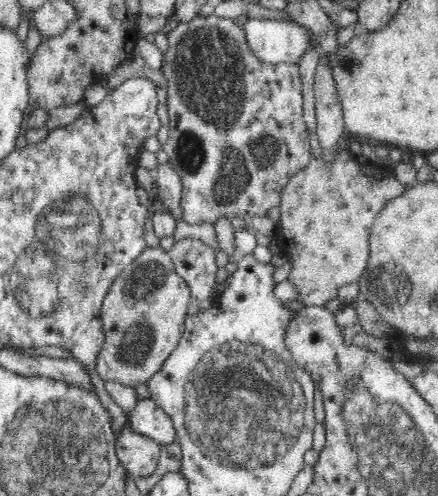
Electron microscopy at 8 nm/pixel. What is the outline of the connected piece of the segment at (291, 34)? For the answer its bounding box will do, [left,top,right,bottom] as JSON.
[244,18,315,65]

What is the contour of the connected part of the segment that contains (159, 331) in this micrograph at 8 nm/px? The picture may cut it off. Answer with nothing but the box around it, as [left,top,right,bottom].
[95,245,192,387]

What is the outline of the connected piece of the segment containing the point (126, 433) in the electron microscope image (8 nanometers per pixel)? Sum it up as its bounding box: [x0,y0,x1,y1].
[115,422,161,478]

